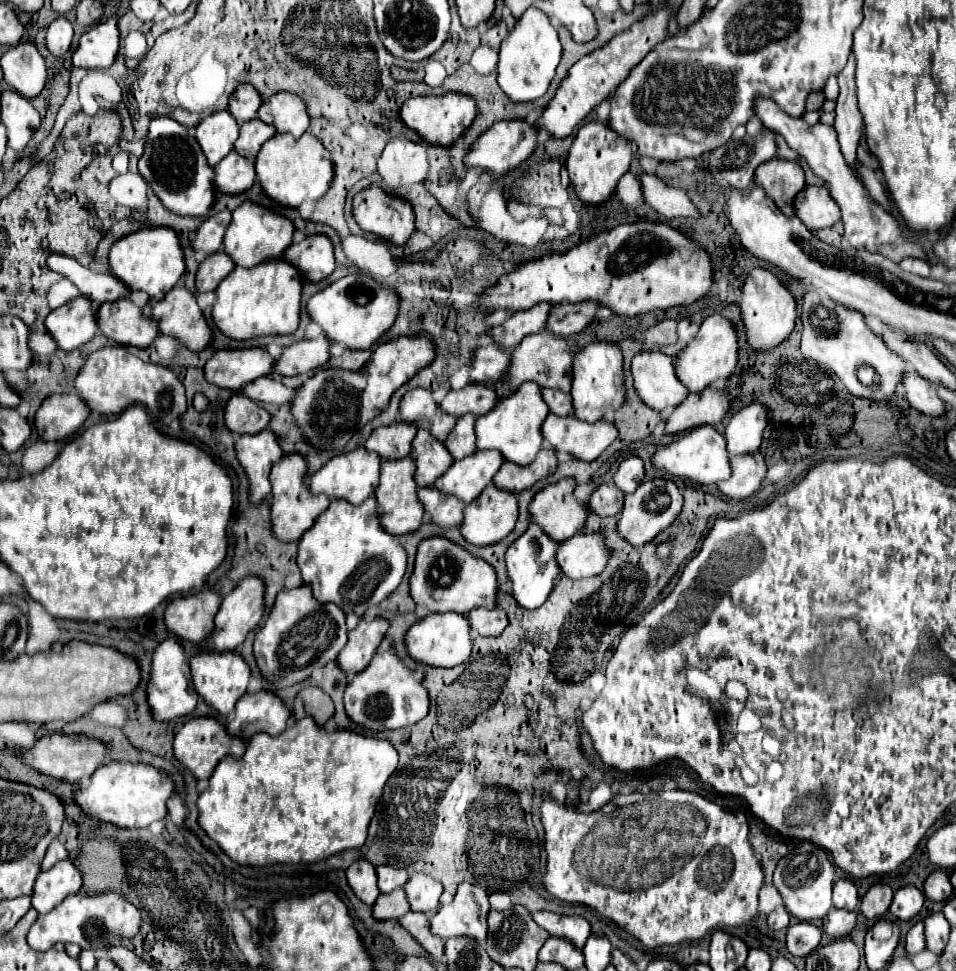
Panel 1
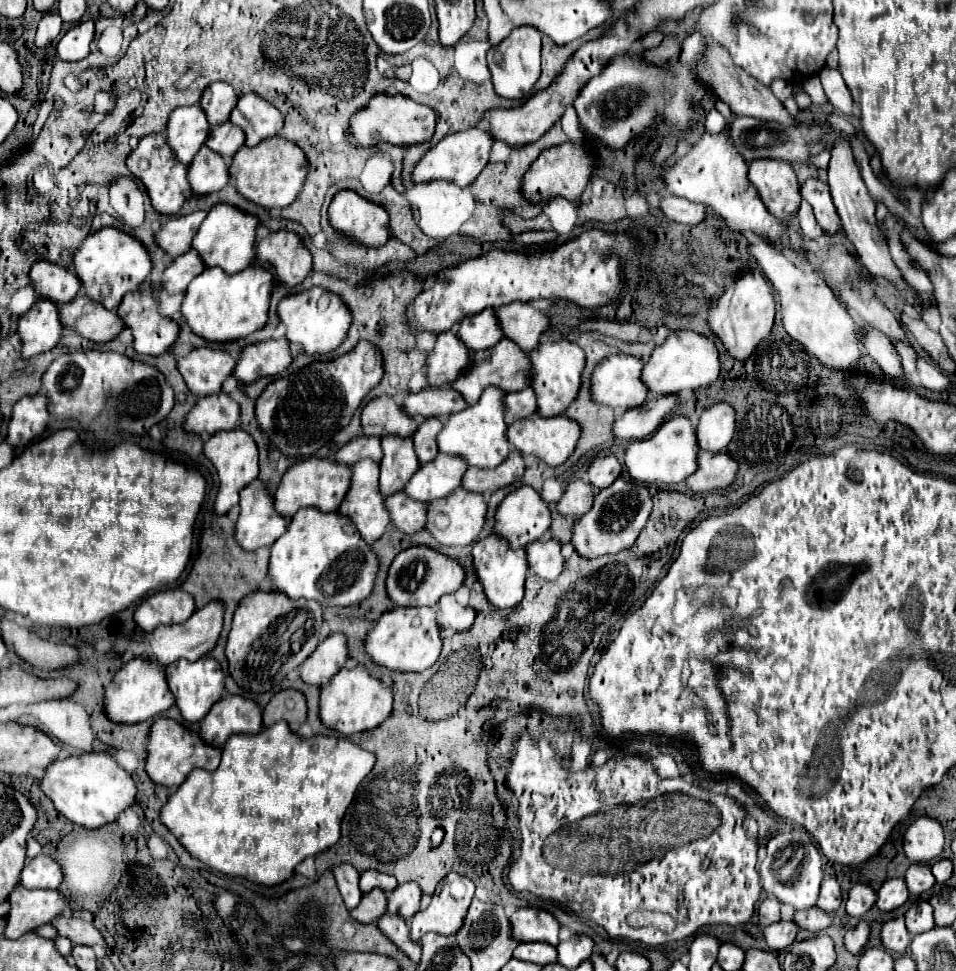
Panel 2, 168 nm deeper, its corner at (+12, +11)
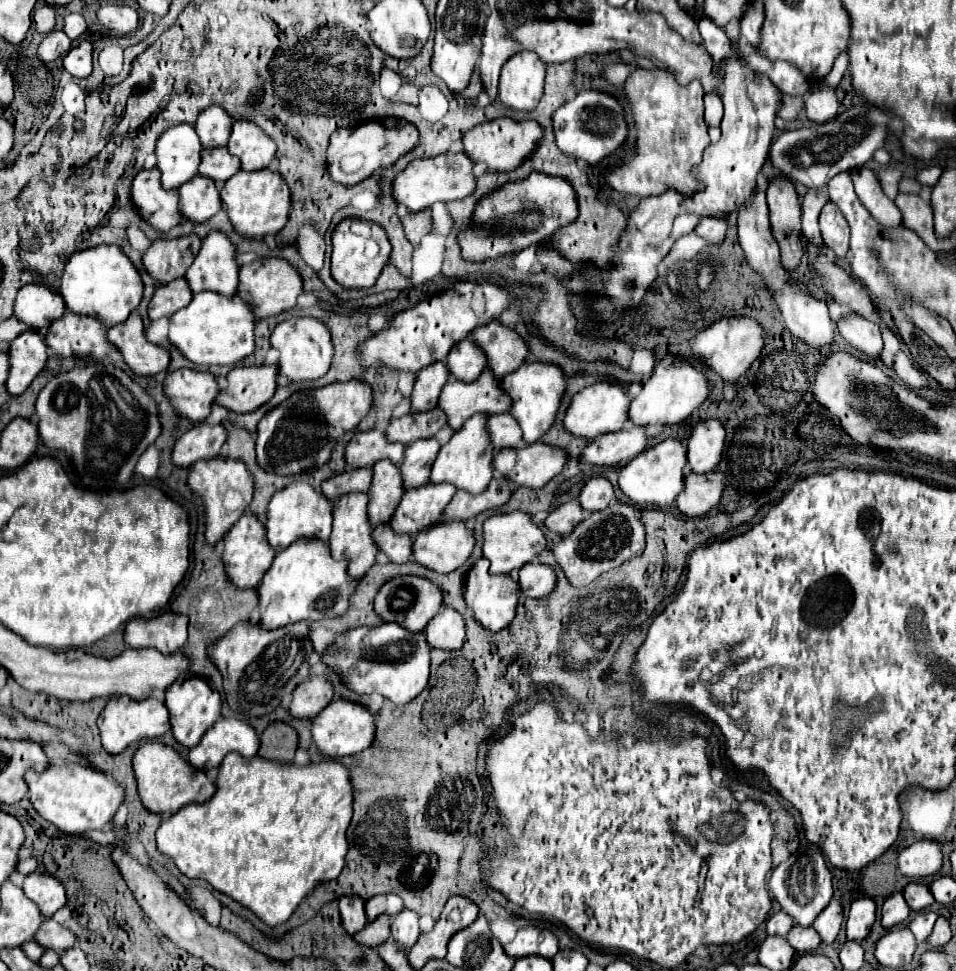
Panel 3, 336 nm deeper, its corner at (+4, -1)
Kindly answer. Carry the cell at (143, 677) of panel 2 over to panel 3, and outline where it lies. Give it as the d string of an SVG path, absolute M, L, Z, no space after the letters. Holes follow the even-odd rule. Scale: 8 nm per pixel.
M111 697L97 719L97 727L101 733L103 749L111 755L117 755L135 741L165 735L169 731L169 711L165 709L161 701L155 701L155 699L135 701L135 699L113 699Z

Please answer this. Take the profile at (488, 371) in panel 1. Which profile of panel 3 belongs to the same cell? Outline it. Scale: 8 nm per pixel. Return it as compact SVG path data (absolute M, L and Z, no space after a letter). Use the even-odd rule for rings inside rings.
M433 363L433 367L425 367L425 371L417 373L417 381L409 395L411 411L431 411L437 407L441 387L447 383L449 373L445 371L445 363Z

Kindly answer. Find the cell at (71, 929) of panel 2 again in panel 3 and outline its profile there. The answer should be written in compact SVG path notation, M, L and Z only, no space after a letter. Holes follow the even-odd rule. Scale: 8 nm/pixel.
M45 919L43 923L41 923L41 927L37 929L37 933L35 933L35 941L47 951L47 949L53 949L53 951L57 951L57 953L61 953L61 951L65 951L65 947L75 947L79 941L77 941L77 937L69 931L69 929L65 929L65 927L61 927L59 923L55 923L53 919Z

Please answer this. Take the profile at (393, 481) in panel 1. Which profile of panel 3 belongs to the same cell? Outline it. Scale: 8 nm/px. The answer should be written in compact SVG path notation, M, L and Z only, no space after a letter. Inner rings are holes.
M353 493L353 495L343 495L335 501L333 505L333 531L329 537L329 551L333 559L347 559L347 575L353 579L361 579L365 571L375 563L377 549L373 547L371 539L371 527L369 521L365 519L365 503L369 503L367 495Z

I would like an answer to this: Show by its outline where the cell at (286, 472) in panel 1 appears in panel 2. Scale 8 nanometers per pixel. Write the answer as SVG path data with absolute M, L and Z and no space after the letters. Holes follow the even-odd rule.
M253 479L243 491L239 501L241 513L237 519L237 541L243 549L255 551L273 545L289 525L289 519L275 511L275 497L261 479Z

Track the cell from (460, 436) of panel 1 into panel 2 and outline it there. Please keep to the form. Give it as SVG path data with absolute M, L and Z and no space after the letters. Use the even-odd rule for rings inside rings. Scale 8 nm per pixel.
M425 419L419 429L413 435L413 443L417 445L417 455L421 459L421 465L435 459L439 455L437 449L437 435L443 429L443 421L441 419Z

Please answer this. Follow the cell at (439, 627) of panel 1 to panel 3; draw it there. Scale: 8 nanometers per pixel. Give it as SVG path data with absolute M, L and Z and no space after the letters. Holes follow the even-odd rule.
M383 623L379 627L355 627L349 629L341 635L337 635L337 639L325 647L321 651L321 661L331 667L341 679L343 683L357 695L369 695L373 691L381 693L385 699L389 699L395 705L405 705L409 701L413 701L425 687L429 681L429 643L425 643L423 633L411 635L409 631L405 631L403 627L397 627L397 623Z

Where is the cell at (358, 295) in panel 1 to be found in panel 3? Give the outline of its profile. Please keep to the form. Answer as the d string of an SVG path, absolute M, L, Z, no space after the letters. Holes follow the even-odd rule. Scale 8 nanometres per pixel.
M295 317L279 323L271 333L271 347L279 351L279 361L277 361L279 375L283 375L291 383L317 381L321 375L325 375L325 371L329 371L329 361L333 357L329 331L325 331L325 325L321 321L307 317Z

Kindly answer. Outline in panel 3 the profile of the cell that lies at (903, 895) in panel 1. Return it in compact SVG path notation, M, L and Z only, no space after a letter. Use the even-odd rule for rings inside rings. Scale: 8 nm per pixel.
M891 893L885 903L883 903L883 915L881 915L881 925L885 929L891 929L899 923L903 923L909 917L911 909L907 907L905 899L901 893Z

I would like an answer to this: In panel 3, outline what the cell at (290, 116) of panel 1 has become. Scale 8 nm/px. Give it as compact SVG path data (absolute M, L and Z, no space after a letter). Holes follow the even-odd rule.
M239 119L233 123L233 131L227 145L229 153L241 161L245 171L261 171L271 165L275 157L275 143L253 123Z

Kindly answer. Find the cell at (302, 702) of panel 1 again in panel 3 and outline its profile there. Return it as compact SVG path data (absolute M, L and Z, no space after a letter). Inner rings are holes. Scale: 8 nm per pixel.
M271 723L261 733L261 747L257 751L259 757L267 761L293 763L293 755L297 751L297 733L285 723Z

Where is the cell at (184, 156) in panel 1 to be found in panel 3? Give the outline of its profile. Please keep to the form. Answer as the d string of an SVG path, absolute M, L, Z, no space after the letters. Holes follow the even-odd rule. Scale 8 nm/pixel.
M149 169L149 171L139 171L137 177L131 183L131 201L133 207L139 209L141 217L157 231L157 233L167 233L171 231L177 223L179 223L179 215L177 215L177 191L165 191L161 187L157 169Z

